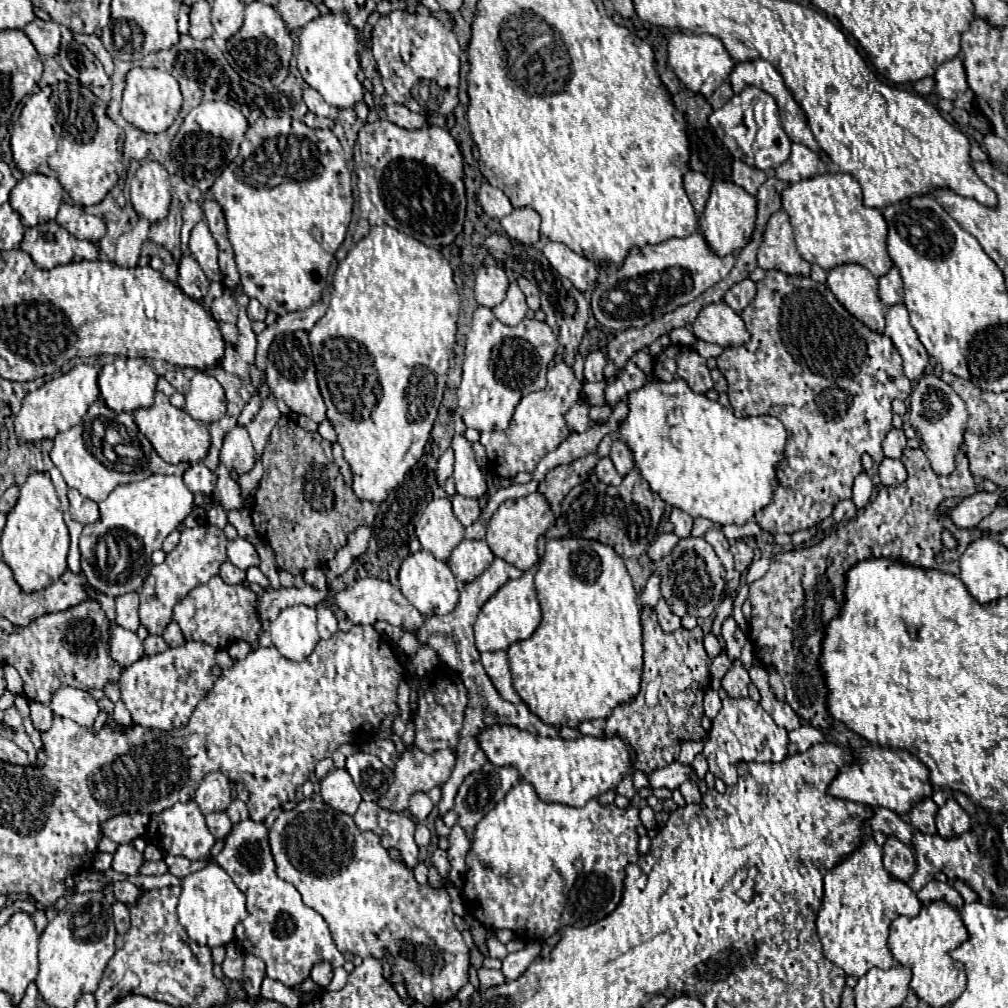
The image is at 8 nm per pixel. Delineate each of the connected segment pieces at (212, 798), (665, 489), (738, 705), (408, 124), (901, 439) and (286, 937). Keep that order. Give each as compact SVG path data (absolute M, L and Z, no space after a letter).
M208 773L200 787L196 789L194 801L198 803L200 811L204 815L214 813L214 811L226 811L230 805L230 781L222 773Z
M684 379L670 383L648 381L642 389L628 393L624 403L628 405L628 415L620 423L618 439L630 447L634 465L664 503L692 517L706 517L718 525L744 525L772 501L776 487L774 465L782 459L786 447L786 429L780 419L770 415L738 419L730 407L722 407L718 401L694 393Z
M750 697L744 699L722 699L720 713L712 719L712 729L704 741L702 755L708 761L710 773L720 777L726 785L736 783L736 765L740 761L782 761L788 747L788 731L778 727L774 719L762 709L760 703Z
M390 103L386 107L386 117L396 123L398 127L404 127L404 129L422 129L426 125L426 119L424 115L420 113L414 113L410 111L408 107L404 105L398 105L398 103Z
M890 429L886 439L882 441L882 451L886 457L890 459L900 459L902 451L906 447L906 437L904 437L904 431L902 429Z
M252 819L238 823L226 837L226 847L216 857L216 863L246 895L248 917L236 927L236 939L246 953L252 953L266 963L266 977L296 987L308 979L312 965L318 961L330 961L332 967L344 965L344 955L336 949L322 915L302 903L294 885L278 879L264 823Z

